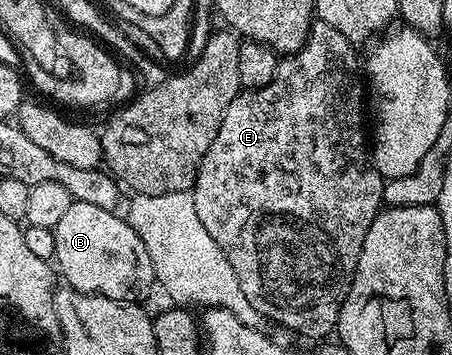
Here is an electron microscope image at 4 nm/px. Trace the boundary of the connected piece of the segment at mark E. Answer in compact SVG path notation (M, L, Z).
M318 19L312 20L305 44L298 52L280 60L269 84L259 89L241 91L233 103L229 103L225 119L221 119L218 127L217 139L213 139L213 143L209 143L209 151L205 151L193 190L197 216L201 218L201 223L205 223L205 231L213 235L213 243L217 243L225 259L229 259L229 267L233 267L233 275L237 275L237 283L249 305L263 313L266 320L273 320L301 335L312 335L315 339L321 339L330 332L332 334L338 328L340 307L345 303L345 295L351 286L365 235L369 235L369 227L383 205L385 178L371 162L367 126L363 123L365 85L360 74L359 77L357 75L355 53L357 51L351 41L345 39L345 35L335 27Z

